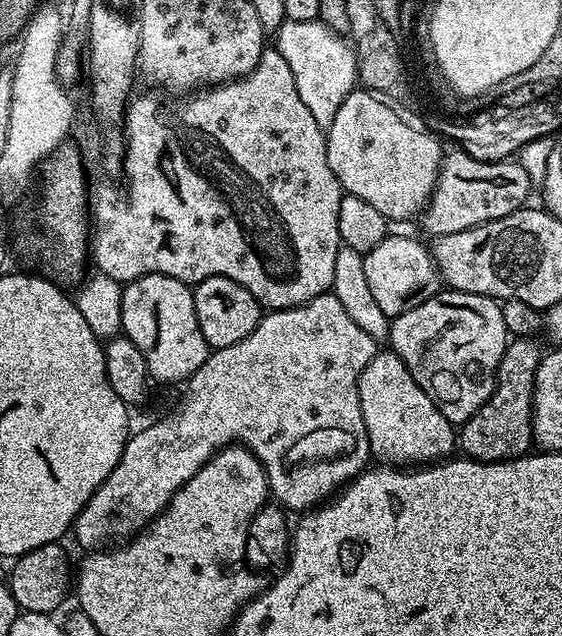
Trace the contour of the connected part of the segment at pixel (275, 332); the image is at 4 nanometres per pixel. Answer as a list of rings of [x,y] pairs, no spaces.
[[[332,291],[290,309],[275,309],[266,312],[260,323],[255,327],[255,331],[251,331],[251,335],[247,335],[247,339],[239,339],[239,343],[231,343],[231,347],[214,349],[210,352],[209,357],[203,363],[203,367],[199,367],[199,371],[195,371],[192,377],[189,378],[187,382],[189,390],[182,395],[181,402],[178,403],[177,410],[174,413],[169,414],[162,421],[155,422],[154,425],[147,426],[146,429],[139,430],[138,433],[136,430],[130,436],[119,463],[115,463],[115,471],[111,471],[111,475],[107,475],[107,479],[103,479],[101,486],[93,492],[91,499],[81,508],[81,514],[73,522],[72,536],[77,536],[78,543],[85,548],[85,551],[97,551],[108,546],[110,542],[121,543],[126,539],[136,538],[138,533],[148,529],[153,524],[153,518],[160,515],[167,508],[169,500],[212,459],[217,450],[224,449],[225,446],[234,443],[245,446],[261,461],[261,465],[265,469],[265,477],[269,481],[272,496],[286,510],[301,509],[300,511],[308,511],[330,500],[338,490],[348,485],[354,477],[358,477],[371,461],[369,440],[363,423],[363,411],[359,403],[359,387],[357,384],[361,378],[363,367],[367,367],[367,363],[371,363],[371,359],[378,351],[378,342],[374,341],[371,335],[367,335],[367,331],[363,331],[363,327],[359,327],[359,323],[355,323],[355,319],[351,319],[351,315],[347,315],[343,303],[339,303],[339,299]]]

